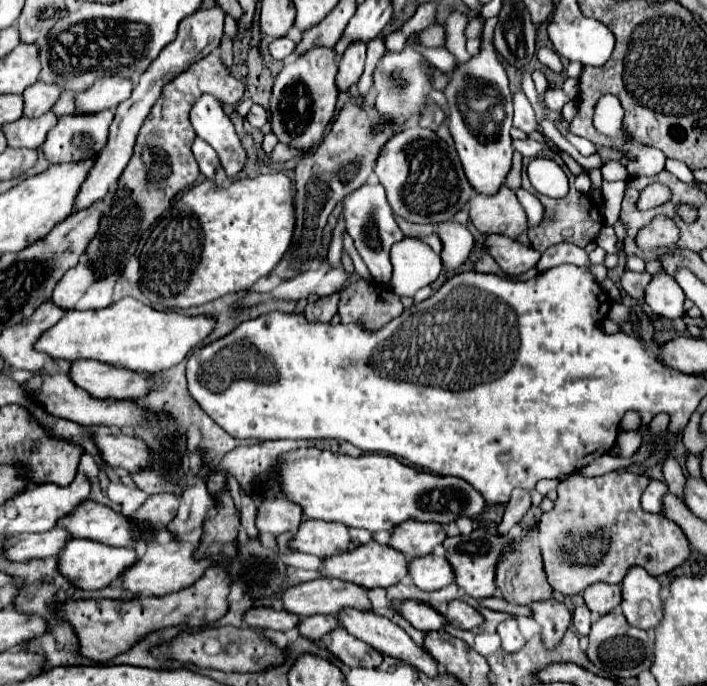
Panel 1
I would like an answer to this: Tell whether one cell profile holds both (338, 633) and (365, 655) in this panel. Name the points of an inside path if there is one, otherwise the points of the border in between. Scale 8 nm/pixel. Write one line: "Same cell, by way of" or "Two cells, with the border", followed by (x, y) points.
Same cell, by way of (351, 644)

